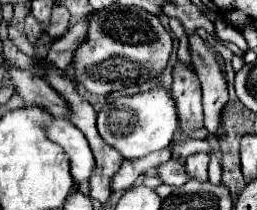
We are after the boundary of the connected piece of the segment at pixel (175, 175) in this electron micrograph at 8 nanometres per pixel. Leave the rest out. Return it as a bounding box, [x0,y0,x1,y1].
[159,159,191,187]

